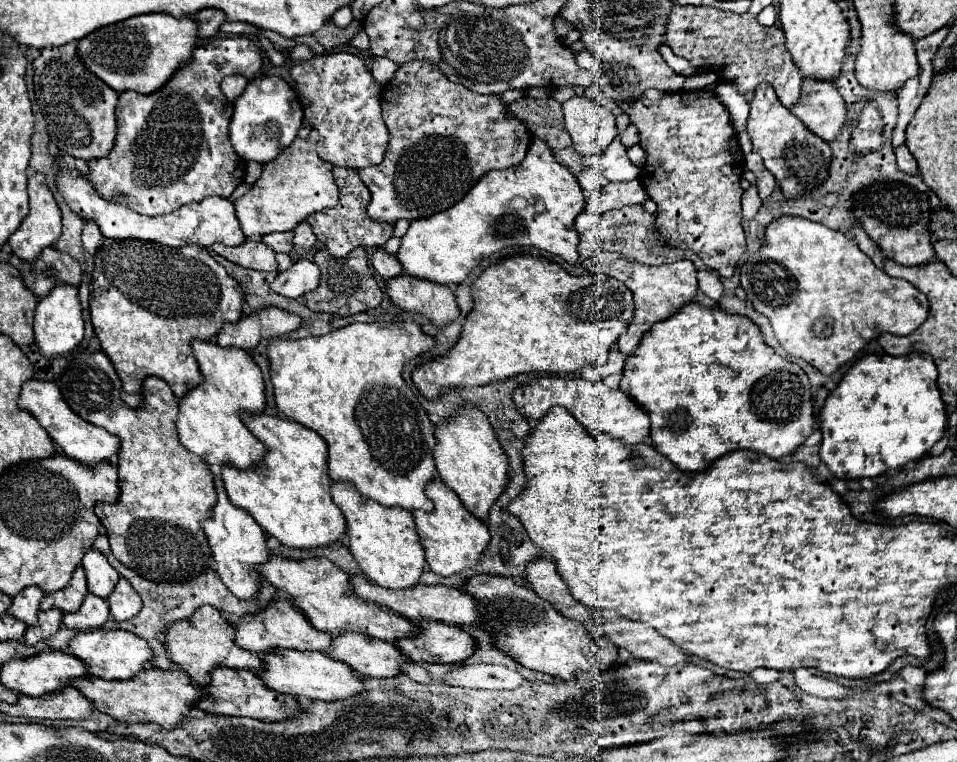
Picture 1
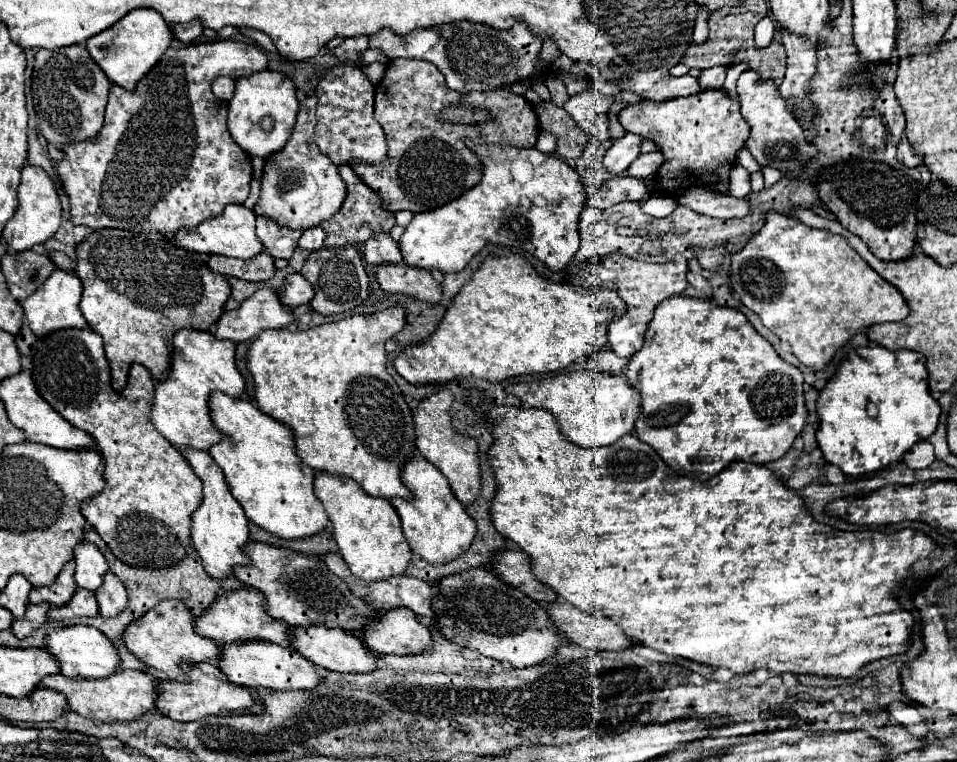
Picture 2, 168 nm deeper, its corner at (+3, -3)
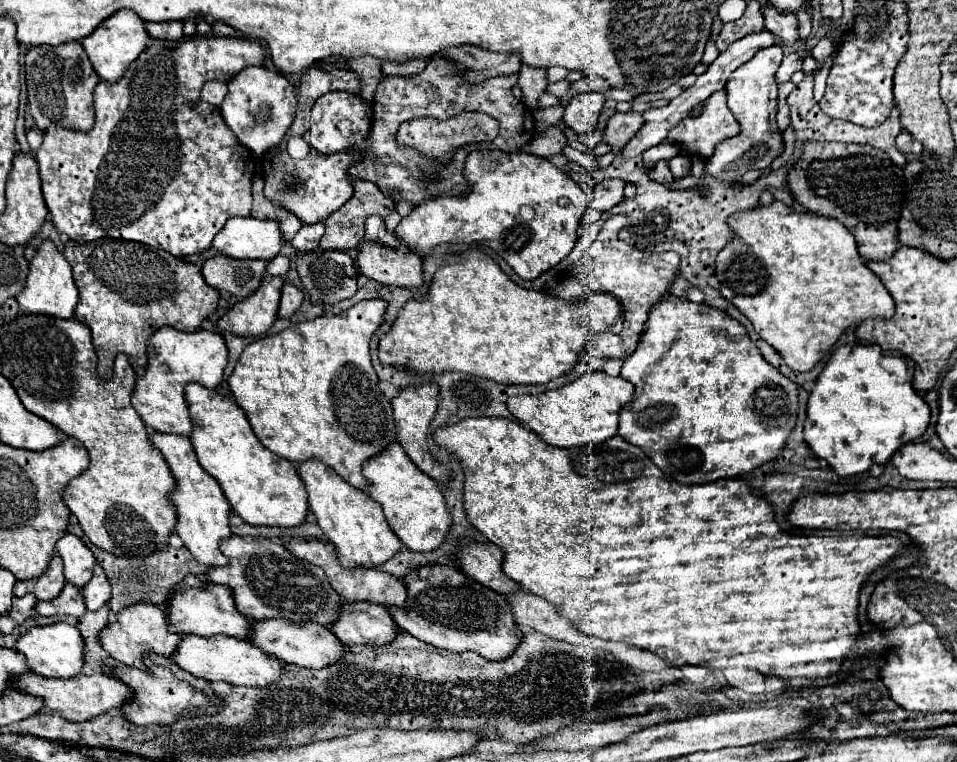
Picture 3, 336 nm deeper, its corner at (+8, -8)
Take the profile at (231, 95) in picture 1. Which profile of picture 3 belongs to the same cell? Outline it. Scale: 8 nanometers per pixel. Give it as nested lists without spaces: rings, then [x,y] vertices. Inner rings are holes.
[[[213,80],[213,82],[207,82],[207,84],[203,86],[201,98],[203,98],[205,102],[213,104],[213,106],[219,106],[219,104],[223,102],[225,94],[227,94],[227,84],[225,84],[225,82],[217,82],[217,80]]]

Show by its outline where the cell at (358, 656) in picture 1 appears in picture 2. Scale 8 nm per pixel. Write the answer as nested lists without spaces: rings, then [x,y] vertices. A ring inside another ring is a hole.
[[[314,625],[314,627],[296,627],[292,635],[294,635],[292,647],[300,655],[306,655],[306,659],[310,659],[312,663],[324,669],[338,671],[338,673],[370,673],[376,669],[376,653],[368,649],[366,643],[352,633],[346,633],[342,629],[326,629],[322,625]]]

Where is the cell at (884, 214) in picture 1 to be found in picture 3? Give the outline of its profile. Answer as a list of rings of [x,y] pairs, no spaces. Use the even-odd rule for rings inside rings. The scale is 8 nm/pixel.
[[[805,142],[803,156],[787,174],[787,188],[807,212],[837,218],[855,236],[863,260],[889,260],[899,248],[897,220],[903,206],[905,176],[891,158],[871,146]]]

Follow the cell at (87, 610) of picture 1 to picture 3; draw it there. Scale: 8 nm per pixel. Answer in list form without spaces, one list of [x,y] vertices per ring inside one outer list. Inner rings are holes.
[[[67,584],[55,600],[37,602],[35,612],[41,614],[41,616],[53,616],[53,614],[83,616],[85,614],[85,602],[81,598],[81,590],[73,584]]]

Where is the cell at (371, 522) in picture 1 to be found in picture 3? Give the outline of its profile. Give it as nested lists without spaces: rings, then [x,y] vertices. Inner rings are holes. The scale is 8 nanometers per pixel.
[[[319,458],[301,462],[297,466],[297,472],[309,496],[309,508],[315,514],[323,534],[329,538],[329,542],[335,544],[339,562],[345,568],[347,566],[371,568],[387,562],[393,554],[397,554],[397,550],[401,550],[401,540],[389,528],[381,504],[375,502],[367,492],[349,486],[341,476],[335,474],[335,470],[327,468]]]

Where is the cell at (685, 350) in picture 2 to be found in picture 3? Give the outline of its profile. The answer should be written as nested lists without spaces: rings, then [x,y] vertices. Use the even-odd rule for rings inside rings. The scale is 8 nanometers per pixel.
[[[673,294],[663,296],[663,300],[657,302],[649,310],[649,318],[645,322],[645,332],[643,332],[635,352],[631,356],[627,356],[627,360],[621,368],[621,376],[635,386],[635,396],[633,396],[633,402],[619,412],[619,436],[623,436],[633,446],[639,446],[645,452],[645,456],[651,458],[659,470],[663,470],[669,478],[673,478],[681,484],[705,484],[705,482],[713,482],[713,480],[721,480],[721,478],[737,478],[741,474],[755,470],[757,466],[773,460],[783,450],[785,440],[791,434],[795,420],[797,420],[797,386],[793,382],[789,382],[789,378],[785,378],[777,368],[773,368],[773,366],[769,366],[769,362],[765,362],[759,348],[747,336],[747,330],[737,320],[729,318],[725,312],[721,312],[717,308],[711,308],[707,304],[695,304],[695,302],[677,298]]]

